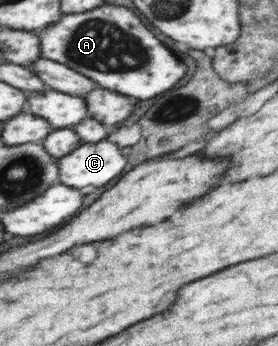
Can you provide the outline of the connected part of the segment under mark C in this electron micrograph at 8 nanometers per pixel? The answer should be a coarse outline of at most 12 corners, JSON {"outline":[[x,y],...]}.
{"outline":[[112,140],[58,158],[58,183],[103,187],[127,165]]}

